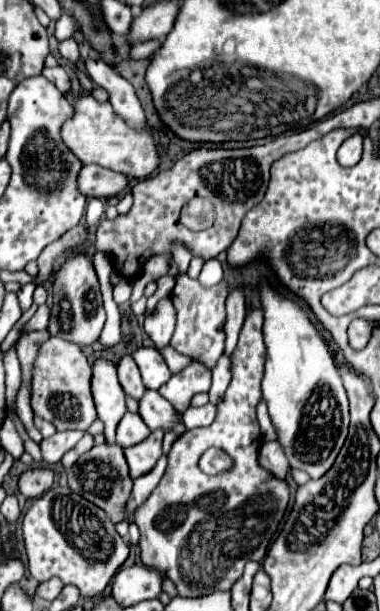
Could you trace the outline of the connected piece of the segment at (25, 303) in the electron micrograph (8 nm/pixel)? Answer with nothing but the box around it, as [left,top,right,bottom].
[17,285,35,311]

